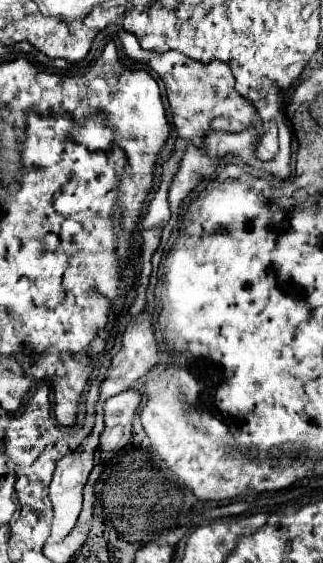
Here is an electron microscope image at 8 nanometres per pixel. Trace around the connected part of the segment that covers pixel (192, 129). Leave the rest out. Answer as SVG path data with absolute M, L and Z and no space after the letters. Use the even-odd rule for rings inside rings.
M117 28L117 30L119 30L123 54L133 62L149 66L165 82L165 90L167 90L167 98L169 98L169 106L171 106L171 114L173 114L173 124L175 124L175 128L181 130L181 132L177 132L181 138L185 138L187 142L193 142L195 146L201 146L201 138L205 136L207 130L241 132L243 128L247 128L247 124L243 120L247 102L235 90L233 72L225 62L213 60L209 64L201 64L197 60L183 56L177 50L169 50L165 54L153 52L149 56L149 64L147 64L145 50L141 50L137 38L129 32L123 32L121 28Z

